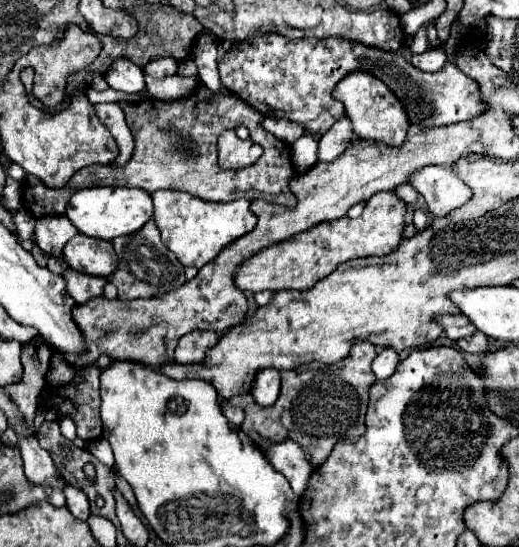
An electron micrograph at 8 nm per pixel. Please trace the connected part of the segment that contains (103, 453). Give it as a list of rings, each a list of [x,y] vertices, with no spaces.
[[[105,437],[91,441],[91,445],[87,445],[87,449],[89,449],[101,463],[105,463],[107,467],[113,467],[113,463],[115,463],[115,461],[113,461],[113,451],[111,451],[111,447],[109,447],[109,443],[107,443]]]

